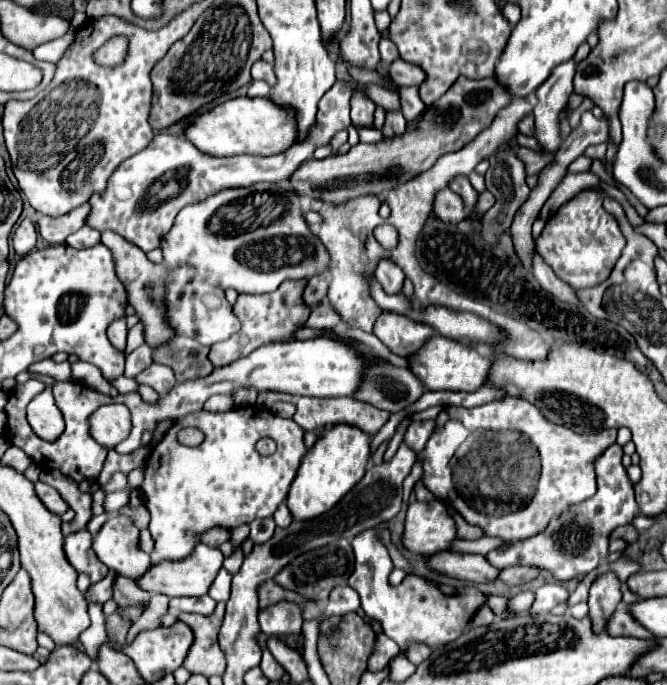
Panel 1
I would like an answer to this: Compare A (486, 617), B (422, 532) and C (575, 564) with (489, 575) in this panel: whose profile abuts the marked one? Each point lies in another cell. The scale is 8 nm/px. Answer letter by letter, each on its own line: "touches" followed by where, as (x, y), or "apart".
A: apart
B: touches (438, 552)
C: touches (491, 563)

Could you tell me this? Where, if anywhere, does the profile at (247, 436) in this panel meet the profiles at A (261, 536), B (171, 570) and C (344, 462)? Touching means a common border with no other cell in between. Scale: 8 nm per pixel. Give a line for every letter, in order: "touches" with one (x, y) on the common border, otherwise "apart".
A: touches (260, 518)
B: touches (176, 560)
C: touches (295, 475)

